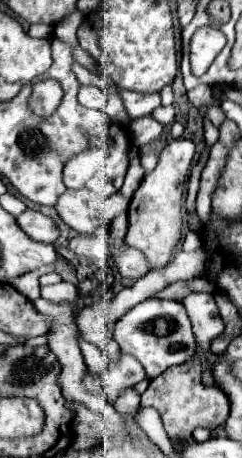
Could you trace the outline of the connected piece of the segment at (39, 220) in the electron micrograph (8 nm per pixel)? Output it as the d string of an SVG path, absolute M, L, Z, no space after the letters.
M26 209L26 211L28 213L18 215L16 221L18 221L18 225L24 229L24 233L28 237L32 237L34 241L42 241L42 243L54 243L60 237L60 229L50 217L42 215L42 213L34 211L34 209Z

